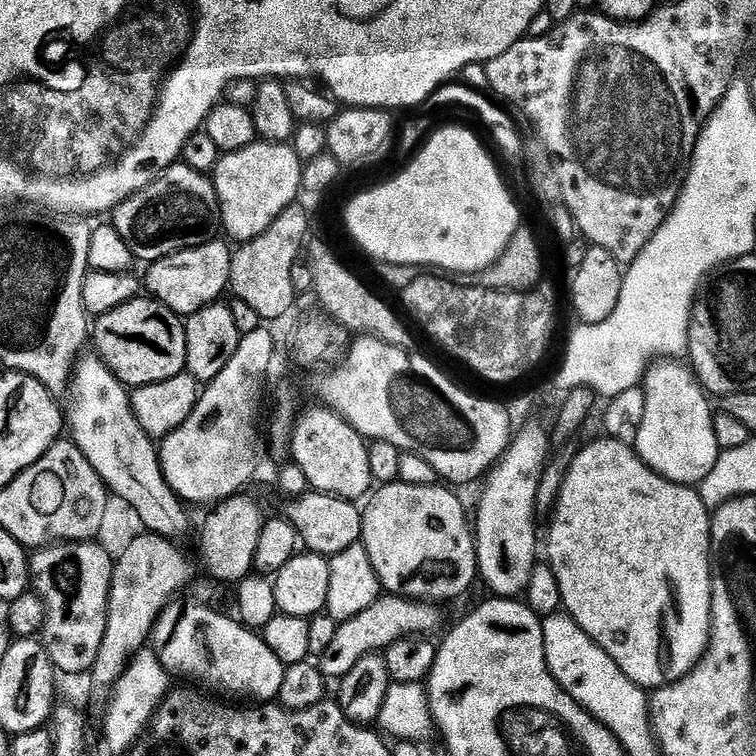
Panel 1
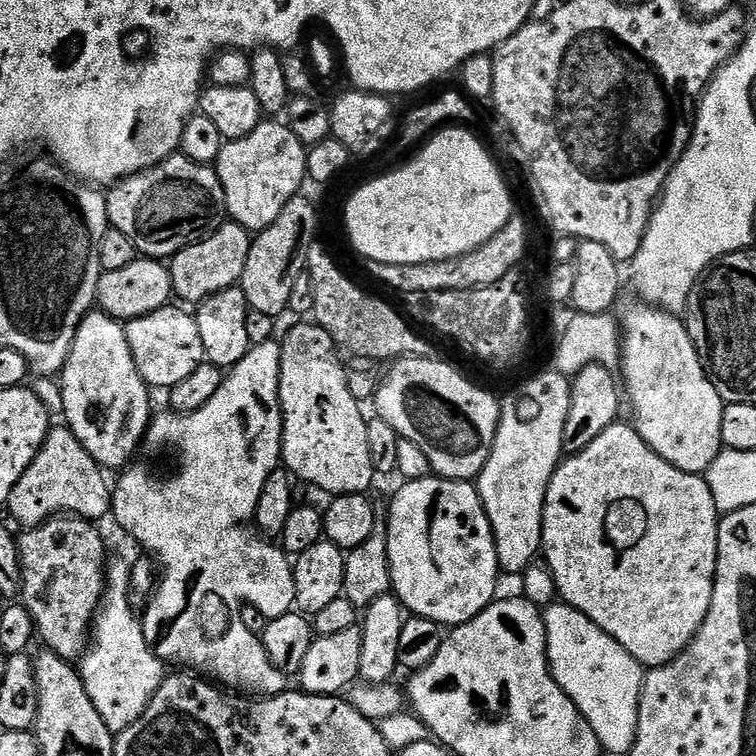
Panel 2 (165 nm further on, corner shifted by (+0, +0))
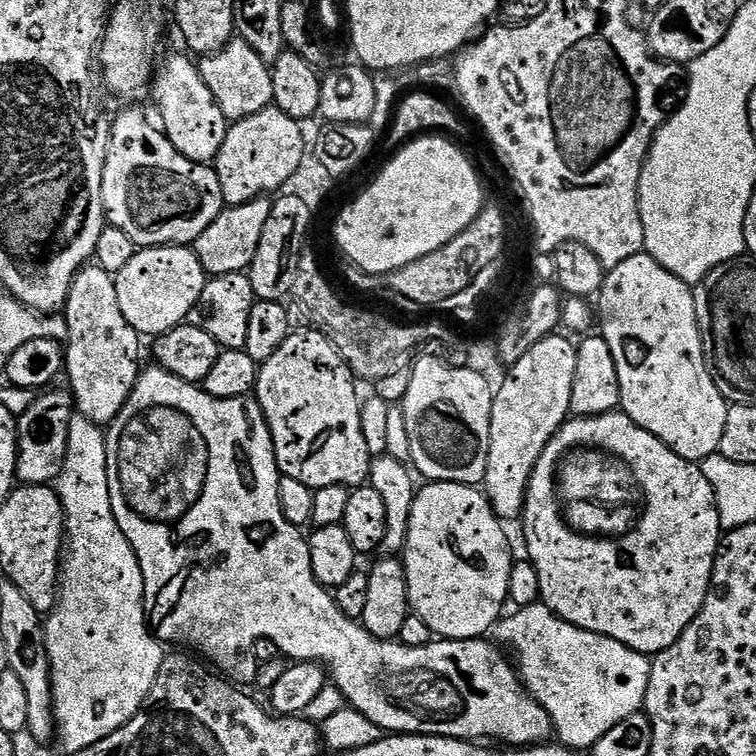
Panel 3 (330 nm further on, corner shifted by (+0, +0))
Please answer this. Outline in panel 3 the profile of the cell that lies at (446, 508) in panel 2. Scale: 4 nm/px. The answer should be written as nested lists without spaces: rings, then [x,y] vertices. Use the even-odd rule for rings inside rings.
[[[428,482],[417,491],[410,510],[402,563],[411,611],[437,637],[474,640],[497,627],[505,611],[504,604],[509,603],[508,583],[514,563],[503,527],[479,487]]]

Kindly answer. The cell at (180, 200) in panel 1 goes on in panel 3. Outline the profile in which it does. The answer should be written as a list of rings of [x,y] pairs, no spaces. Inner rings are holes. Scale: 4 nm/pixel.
[[[128,108],[116,121],[111,121],[110,135],[108,138],[108,156],[104,159],[104,169],[102,170],[102,202],[104,203],[104,214],[107,223],[111,225],[111,227],[125,232],[140,248],[195,245],[196,239],[208,229],[210,222],[214,222],[214,218],[218,218],[218,214],[224,211],[226,207],[224,195],[222,194],[222,186],[218,182],[218,174],[216,173],[215,167],[199,164],[190,158],[186,158],[168,141],[168,137],[164,135],[163,131],[161,131],[157,125],[155,128],[155,126],[144,117],[144,112],[140,108]]]

